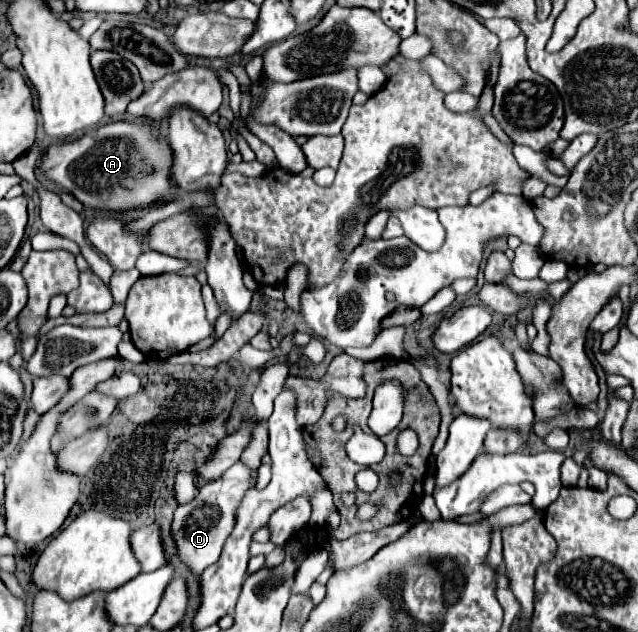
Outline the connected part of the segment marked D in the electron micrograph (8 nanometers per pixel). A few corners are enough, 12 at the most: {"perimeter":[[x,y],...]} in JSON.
{"perimeter":[[237,461],[175,509],[179,557],[195,573],[217,561],[245,493]]}

